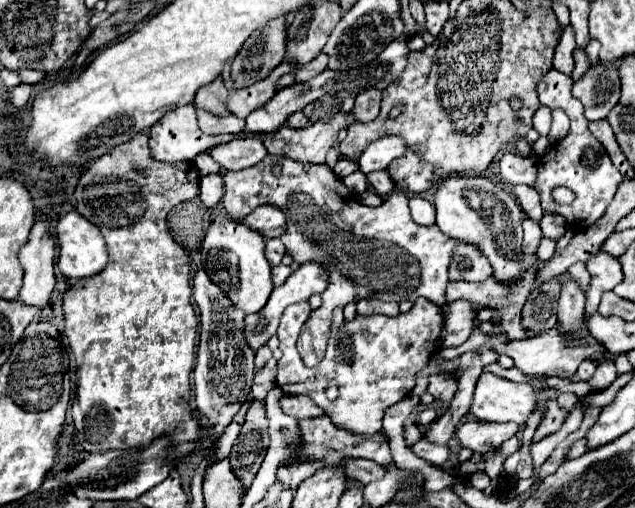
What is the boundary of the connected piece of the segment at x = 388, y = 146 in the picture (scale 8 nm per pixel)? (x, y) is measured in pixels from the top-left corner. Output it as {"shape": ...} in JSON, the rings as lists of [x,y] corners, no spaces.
{"shape":[[[397,136],[381,138],[381,140],[369,144],[369,148],[361,154],[361,158],[359,158],[361,172],[369,174],[369,172],[385,170],[391,164],[391,160],[395,160],[403,154],[405,154],[405,144],[401,138],[397,138]]]}

